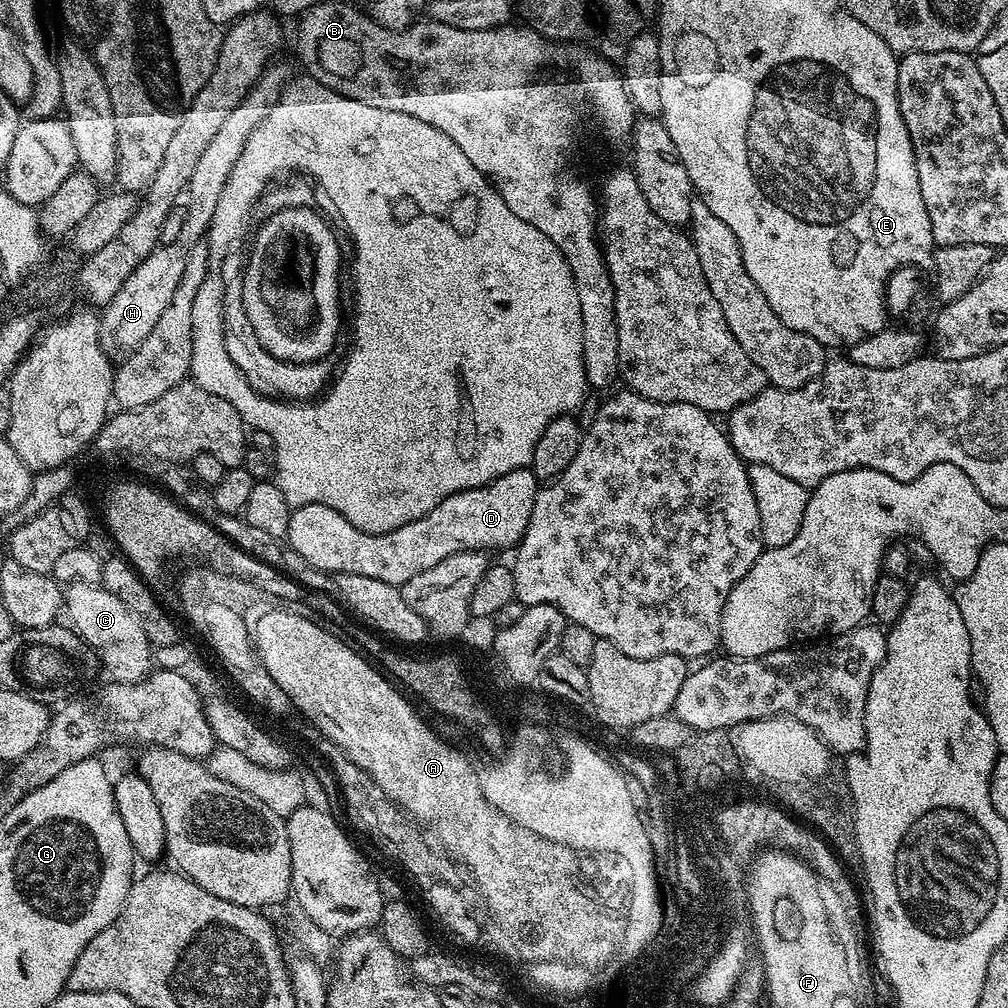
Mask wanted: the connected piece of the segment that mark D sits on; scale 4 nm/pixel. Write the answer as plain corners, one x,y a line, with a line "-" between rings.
531,467
502,474
493,484
462,490
447,496
430,514
398,530
370,534
340,519
338,510
325,504
301,504
293,511
286,537
290,548
319,571
331,574
365,575
381,582
402,586
414,574
438,566
455,552
484,552
488,548
508,548
519,544
534,510
538,491

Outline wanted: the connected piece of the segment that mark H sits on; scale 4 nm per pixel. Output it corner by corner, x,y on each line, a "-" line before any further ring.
179,243
157,245
157,248
143,260
134,270
121,290
106,305
103,305
99,324
99,344
109,359
120,360
139,346
145,340
150,330
154,328
162,311
173,300
178,282
186,270
190,253
184,252

